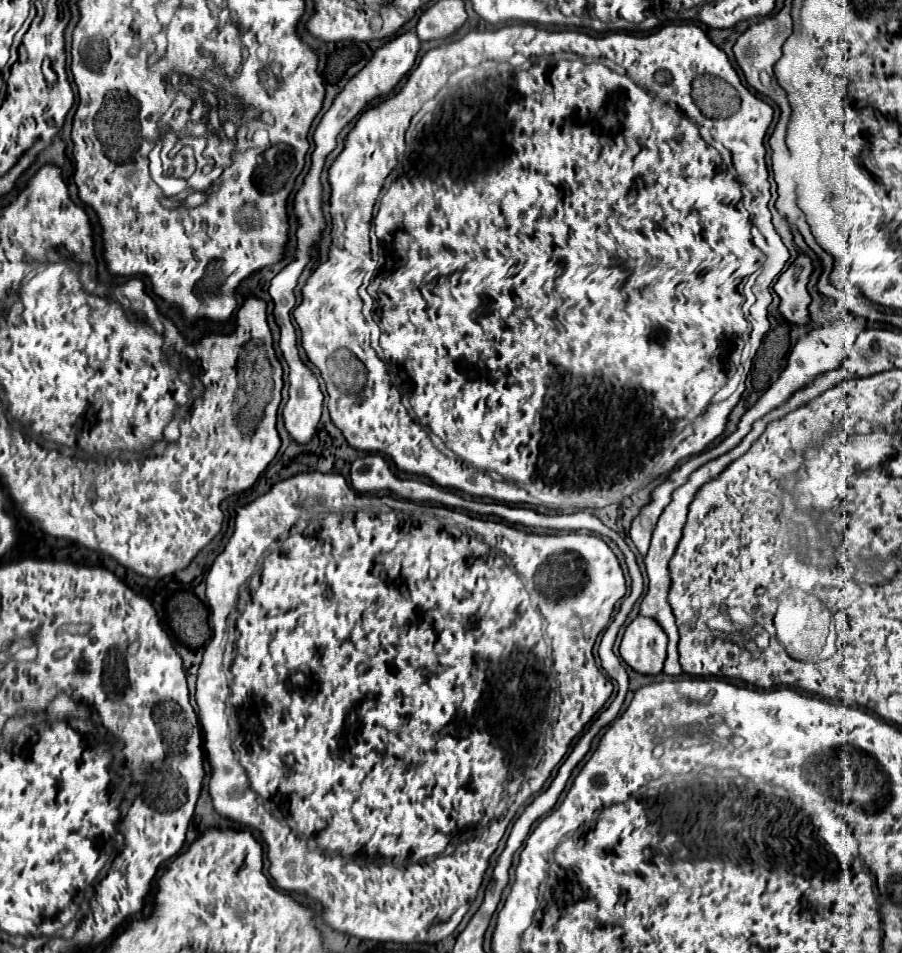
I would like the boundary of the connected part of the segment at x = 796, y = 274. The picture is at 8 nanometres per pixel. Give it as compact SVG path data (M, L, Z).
M798 257L796 263L792 263L774 283L774 291L780 297L780 305L778 305L780 315L798 327L810 323L810 317L808 317L810 295L806 291L810 273L812 273L810 259Z

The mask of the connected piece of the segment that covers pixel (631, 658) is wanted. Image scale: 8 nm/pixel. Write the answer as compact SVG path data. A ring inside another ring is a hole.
M638 615L624 631L620 643L622 659L642 675L662 673L668 637L664 629L648 617Z

